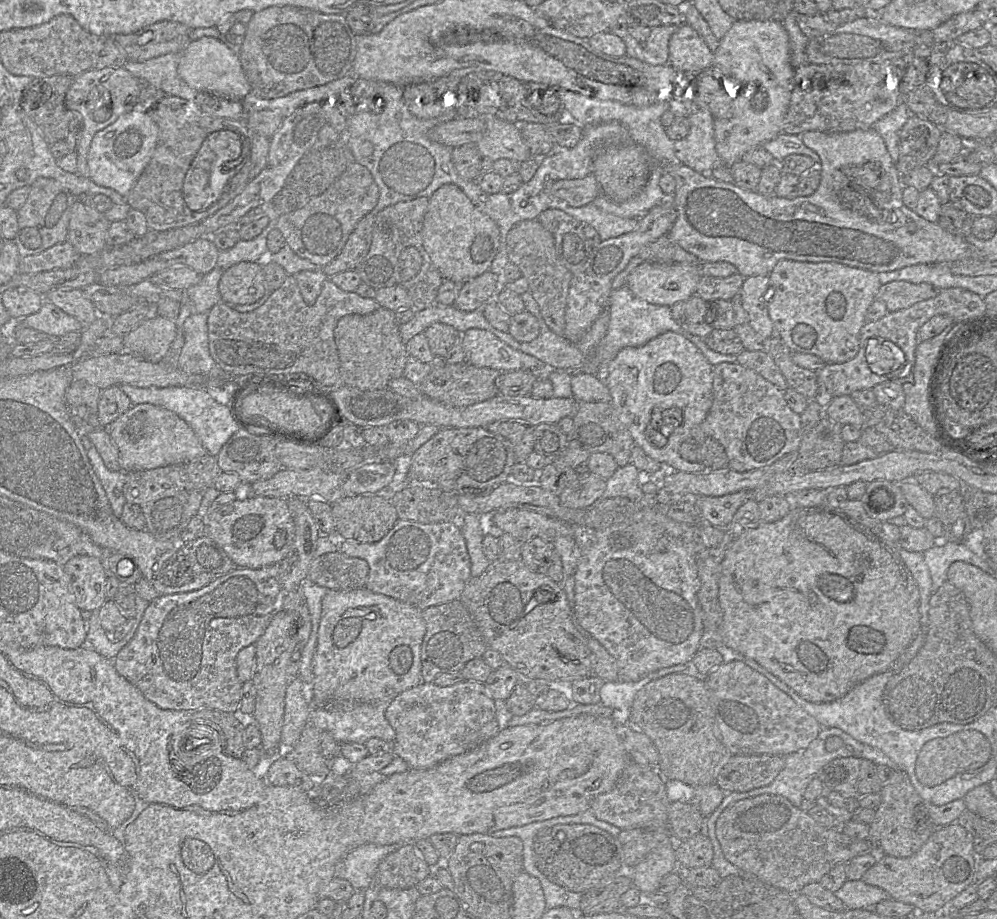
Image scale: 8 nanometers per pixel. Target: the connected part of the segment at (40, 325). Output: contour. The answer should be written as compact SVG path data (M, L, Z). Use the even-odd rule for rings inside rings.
M45 300L41 309L19 321L14 321L14 327L27 326L47 334L50 338L59 338L69 332L81 332L83 324Z

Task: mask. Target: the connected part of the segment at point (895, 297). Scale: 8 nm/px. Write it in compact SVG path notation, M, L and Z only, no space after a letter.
M893 281L880 286L876 299L885 303L888 312L895 312L934 298L940 291L941 289L928 283Z

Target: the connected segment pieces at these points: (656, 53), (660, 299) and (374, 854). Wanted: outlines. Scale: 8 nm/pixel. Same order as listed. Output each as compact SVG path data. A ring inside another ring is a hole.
M664 25L651 27L648 39L638 42L627 31L627 27L616 27L612 34L623 40L626 46L626 55L651 65L669 63L669 41L679 26Z
M644 262L628 276L626 286L639 299L650 304L671 307L695 295L701 277L699 266Z
M368 843L358 846L344 858L344 872L338 876L349 881L354 891L365 891L373 881L380 862L403 845Z

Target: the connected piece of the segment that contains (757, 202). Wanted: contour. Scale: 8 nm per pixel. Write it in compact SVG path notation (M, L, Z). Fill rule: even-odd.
M872 128L867 129L860 129L854 130L851 132L821 132L821 131L807 131L801 135L801 139L803 143L813 151L815 151L821 158L821 162L818 165L820 174L821 174L821 181L817 188L817 190L811 194L810 196L798 196L793 199L779 197L776 194L772 195L763 195L760 194L757 190L745 190L734 183L726 183L720 180L717 180L710 176L708 173L699 173L689 166L676 162L675 164L668 166L668 173L670 173L676 180L676 188L675 192L671 197L667 199L672 200L672 204L676 210L677 218L674 222L672 228L670 229L669 233L666 235L672 241L677 243L687 252L695 255L701 263L704 262L728 262L734 265L737 268L738 274L743 276L744 278L751 277L751 276L769 276L771 271L773 270L774 266L780 260L794 260L800 262L836 262L840 264L844 264L850 267L859 268L863 270L868 270L876 273L881 272L889 272L898 270L907 266L917 265L917 264L939 264L939 263L946 263L946 262L953 262L957 260L963 260L971 257L979 257L976 252L976 249L963 237L953 235L946 230L944 230L938 223L931 223L921 216L919 216L915 211L910 210L905 206L903 203L902 193L904 186L902 184L902 176L899 174L895 163L893 162L891 156L889 155L885 142L882 137ZM863 164L874 165L877 167L879 172L879 176L882 175L886 176L887 178L884 179L884 183L878 186L875 185L875 176L879 177L874 173L874 169L871 170L862 170ZM847 177L852 177L853 180L860 179L864 182L864 179L867 180L869 185L870 193L857 193L856 190L853 195L846 195L844 193L844 188L849 183L849 179ZM888 192L887 202L883 202L883 193Z

